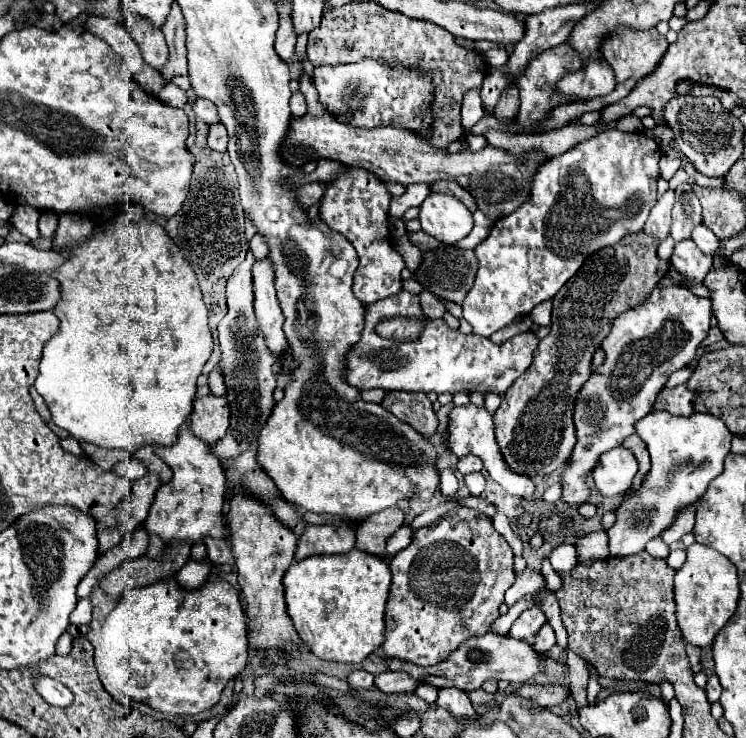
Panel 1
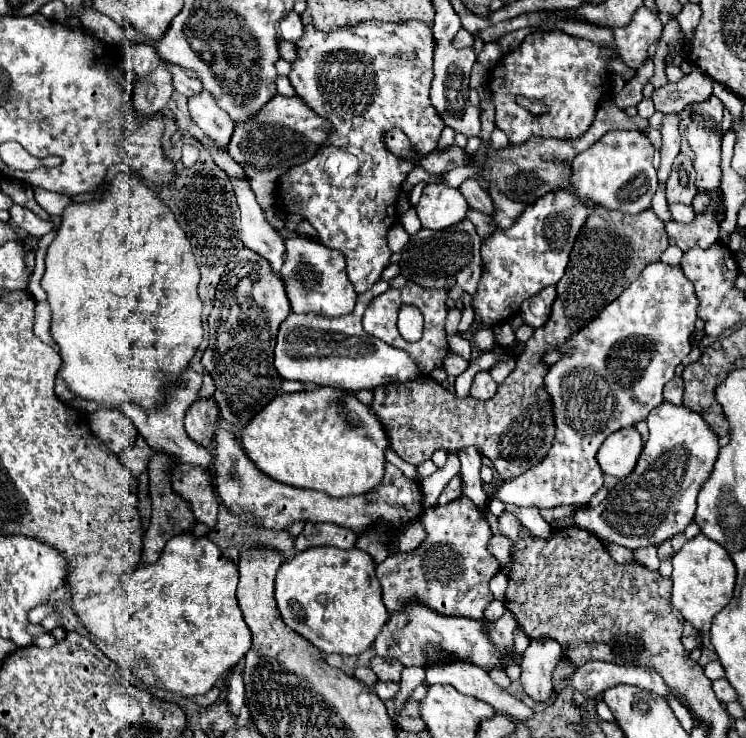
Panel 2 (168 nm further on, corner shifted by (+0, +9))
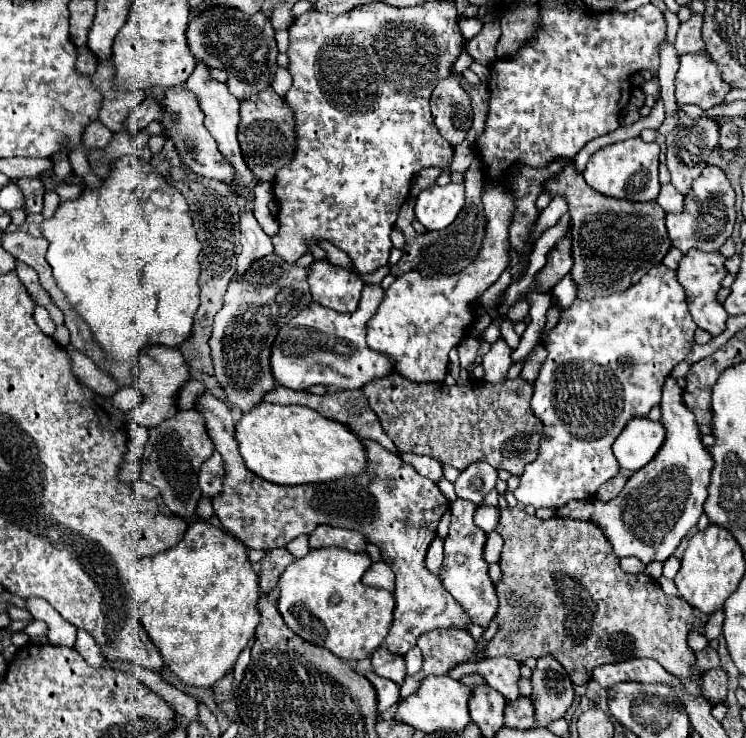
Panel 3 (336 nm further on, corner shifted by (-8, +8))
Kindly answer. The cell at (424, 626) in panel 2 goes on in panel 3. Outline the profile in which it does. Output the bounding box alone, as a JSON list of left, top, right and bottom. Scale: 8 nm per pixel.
[197,395,469,655]

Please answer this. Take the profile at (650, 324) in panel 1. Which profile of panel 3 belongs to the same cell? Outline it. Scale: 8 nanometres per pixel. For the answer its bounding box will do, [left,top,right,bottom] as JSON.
[513,263,695,509]

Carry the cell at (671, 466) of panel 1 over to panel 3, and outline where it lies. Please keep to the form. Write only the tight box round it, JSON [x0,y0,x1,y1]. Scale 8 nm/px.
[557,377,713,565]

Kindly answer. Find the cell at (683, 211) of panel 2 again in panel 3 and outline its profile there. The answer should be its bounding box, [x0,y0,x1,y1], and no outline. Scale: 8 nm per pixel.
[657,185,685,213]

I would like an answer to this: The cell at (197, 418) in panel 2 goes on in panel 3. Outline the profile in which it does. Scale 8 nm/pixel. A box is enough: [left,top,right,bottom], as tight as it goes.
[141,409,215,519]

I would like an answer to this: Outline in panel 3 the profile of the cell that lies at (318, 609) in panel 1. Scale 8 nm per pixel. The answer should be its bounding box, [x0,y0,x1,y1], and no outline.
[277,547,395,661]

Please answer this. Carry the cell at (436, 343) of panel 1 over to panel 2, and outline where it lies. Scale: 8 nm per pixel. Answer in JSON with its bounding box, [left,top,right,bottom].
[275,280,421,390]

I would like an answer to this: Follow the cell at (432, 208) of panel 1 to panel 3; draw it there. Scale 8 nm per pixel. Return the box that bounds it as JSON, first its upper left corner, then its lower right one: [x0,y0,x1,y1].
[415,183,465,229]

